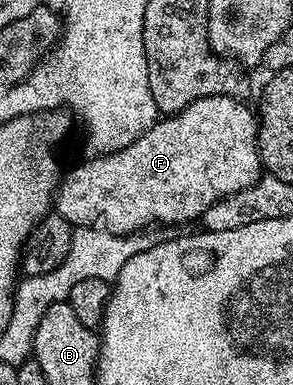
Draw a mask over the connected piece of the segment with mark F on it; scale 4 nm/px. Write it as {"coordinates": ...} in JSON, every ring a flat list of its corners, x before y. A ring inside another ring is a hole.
{"coordinates":[[212,96,211,98,199,98,195,102,191,102,191,106,187,106,181,112,174,112,166,115,164,118,158,119,156,124,150,126,149,129,135,142,131,142,131,146,127,146,118,152,109,152,106,154,97,154,86,164,81,164,78,168,73,168,69,173,60,177,57,191,55,193,55,212,56,215,62,216,70,226,74,229,78,228,98,228,104,232,110,232,116,236,130,236,132,232,145,232,149,230,152,224,185,224,188,220,194,222,200,221,201,215,217,200,221,200,224,196,231,194,239,194,239,190,247,190,247,186,251,186,255,181,261,179,263,175,263,165,261,155,257,149,257,126,258,117,249,109,250,105,243,100,236,100,230,96]]}

